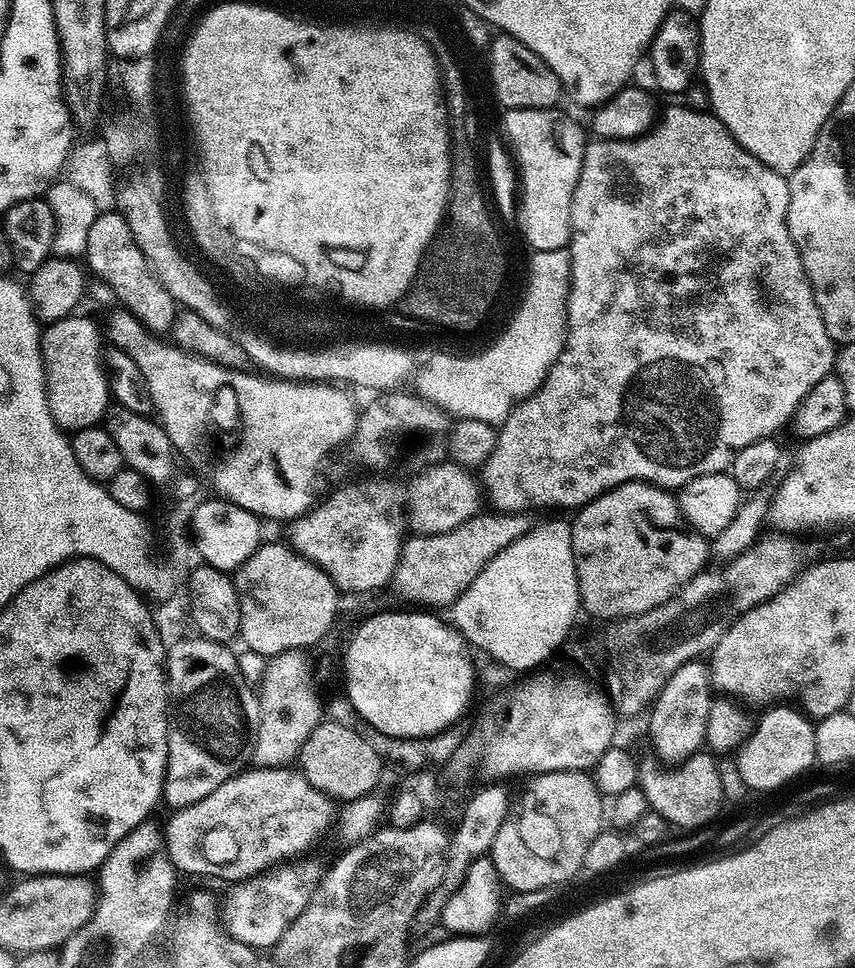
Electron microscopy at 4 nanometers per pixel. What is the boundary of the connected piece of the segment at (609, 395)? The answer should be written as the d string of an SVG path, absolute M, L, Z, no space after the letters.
M687 106L680 108L663 109L662 115L653 124L649 132L637 136L634 140L602 140L593 139L584 149L582 158L582 170L578 174L578 182L574 186L572 205L570 206L570 222L572 223L572 239L566 249L568 257L572 259L572 286L568 290L568 334L564 340L564 348L558 354L548 370L548 375L541 382L540 388L532 396L521 401L499 425L496 434L496 445L486 462L478 469L478 484L482 489L486 500L497 512L519 512L532 514L535 508L572 508L579 510L589 504L594 498L598 498L603 492L609 492L611 488L622 486L626 482L641 480L644 484L651 484L665 490L679 490L686 482L690 482L699 476L720 474L731 465L732 458L739 448L750 446L759 440L767 440L776 431L780 424L784 425L791 419L797 405L806 398L806 394L813 386L829 375L833 369L834 342L825 334L824 323L820 318L820 312L812 298L812 287L804 277L804 267L800 261L796 247L788 233L788 181L781 173L772 168L767 168L756 156L751 156L730 134L730 130L711 111L696 112Z

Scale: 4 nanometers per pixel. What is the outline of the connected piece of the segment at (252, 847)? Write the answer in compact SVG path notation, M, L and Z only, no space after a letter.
M252 766L249 772L237 771L214 794L206 794L202 802L194 802L171 813L164 831L168 857L177 873L189 872L192 876L217 876L227 882L239 882L265 872L279 862L289 861L298 852L304 852L324 830L334 822L334 804L292 766L262 768Z

